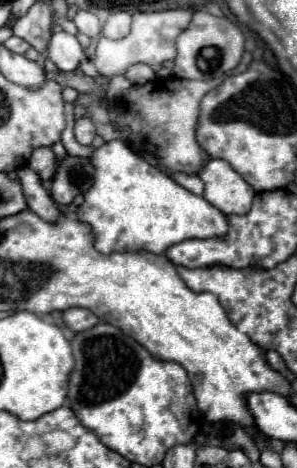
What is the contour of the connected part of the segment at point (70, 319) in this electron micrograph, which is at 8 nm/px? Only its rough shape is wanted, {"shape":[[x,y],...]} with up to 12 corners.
{"shape":[[83,307],[63,311],[65,325],[79,333],[99,319]]}

